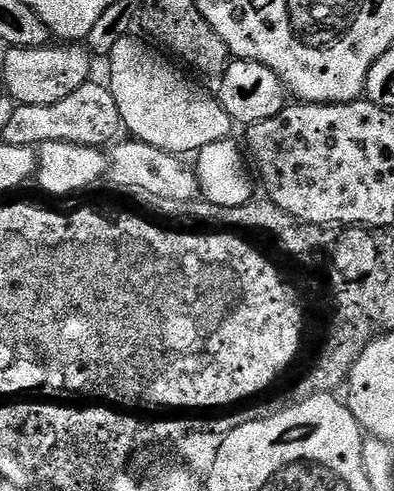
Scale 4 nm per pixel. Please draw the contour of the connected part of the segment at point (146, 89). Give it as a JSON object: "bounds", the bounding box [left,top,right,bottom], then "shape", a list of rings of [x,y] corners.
{"bounds":[106,35,234,155],"shape":[[[129,35],[118,39],[106,58],[106,64],[112,68],[110,88],[123,128],[127,132],[129,129],[135,140],[177,155],[192,155],[208,144],[229,140],[234,122],[226,115],[220,100],[213,94],[211,97],[198,82],[191,81],[189,74],[167,56],[156,57],[157,50],[151,44],[143,45],[134,38]]]}

